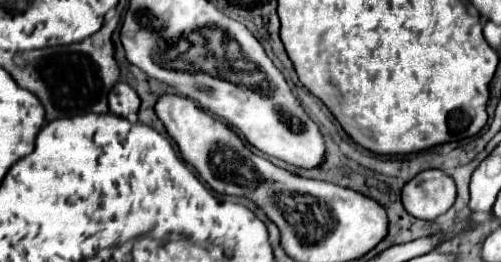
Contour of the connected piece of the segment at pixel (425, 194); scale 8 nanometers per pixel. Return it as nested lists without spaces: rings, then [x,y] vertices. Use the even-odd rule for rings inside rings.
[[[439,169],[421,171],[403,187],[405,211],[417,219],[437,219],[453,205],[455,197],[455,181]]]

